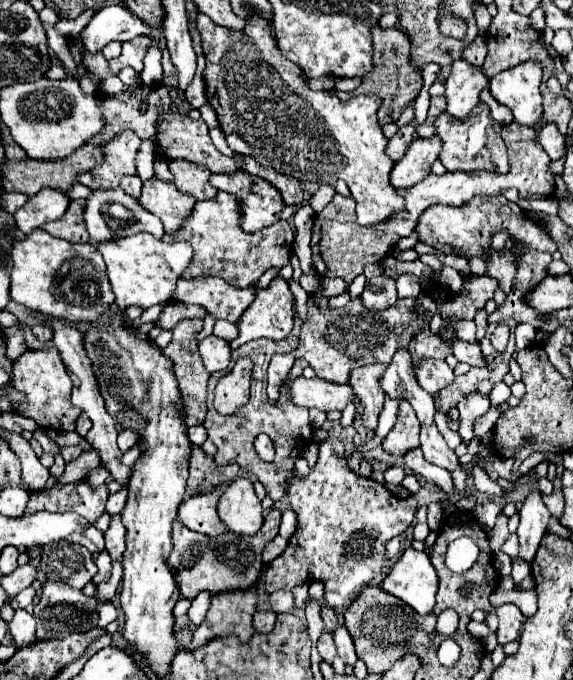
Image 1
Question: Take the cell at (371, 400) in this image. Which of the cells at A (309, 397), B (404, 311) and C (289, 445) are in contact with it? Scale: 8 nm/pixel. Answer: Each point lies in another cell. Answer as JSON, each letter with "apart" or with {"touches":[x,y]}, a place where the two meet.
{"A":{"touches":[355,393]},"B":{"touches":[364,365]},"C":"apart"}

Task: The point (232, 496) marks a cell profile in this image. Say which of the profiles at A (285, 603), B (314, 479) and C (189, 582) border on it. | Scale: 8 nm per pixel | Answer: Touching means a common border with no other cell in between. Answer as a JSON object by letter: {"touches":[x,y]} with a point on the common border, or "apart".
{"A":"apart","B":"apart","C":{"touches":[249,534]}}

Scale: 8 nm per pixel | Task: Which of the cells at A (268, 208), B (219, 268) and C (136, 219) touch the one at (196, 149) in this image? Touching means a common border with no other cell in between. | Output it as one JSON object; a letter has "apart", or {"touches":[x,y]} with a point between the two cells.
{"A":{"touches":[226,172]},"B":"apart","C":"apart"}

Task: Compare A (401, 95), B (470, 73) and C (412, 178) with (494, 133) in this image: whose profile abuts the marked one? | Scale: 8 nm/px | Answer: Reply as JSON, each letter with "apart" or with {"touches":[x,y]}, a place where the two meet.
{"A":"apart","B":{"touches":[463,117]},"C":{"touches":[441,144]}}

